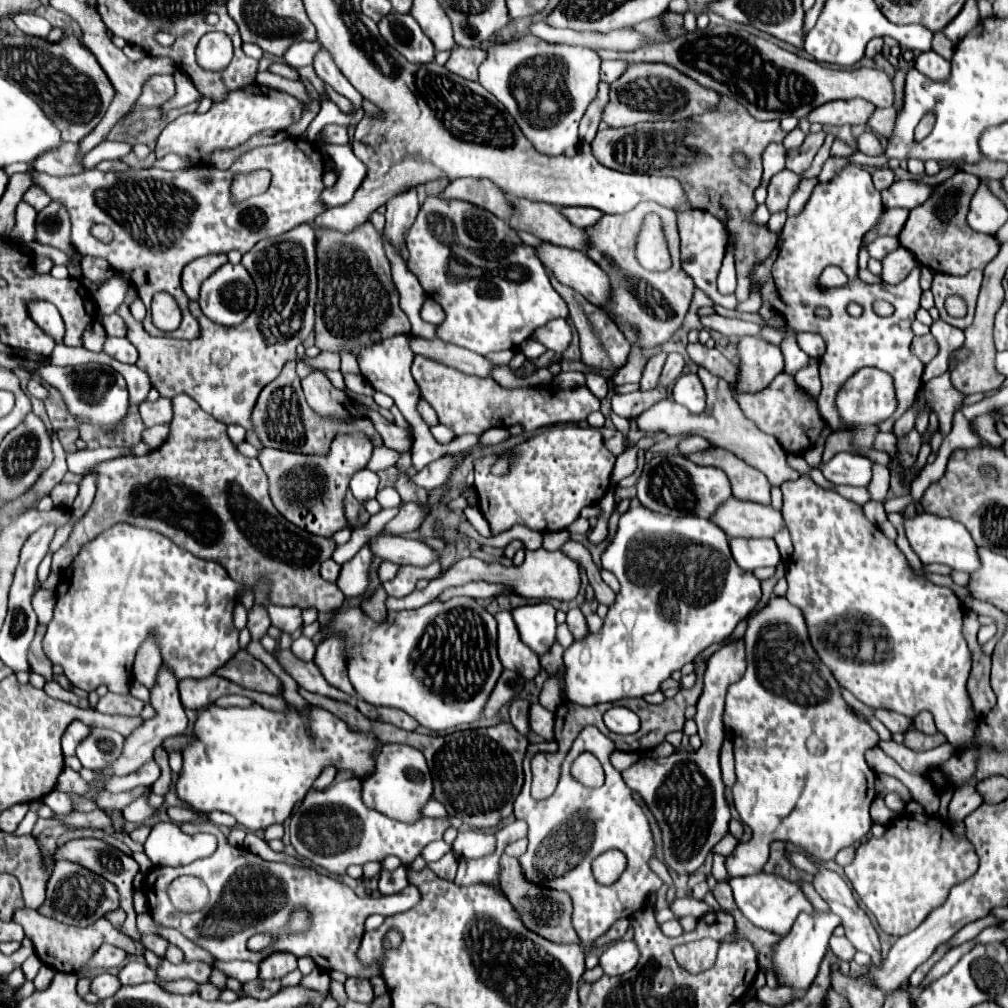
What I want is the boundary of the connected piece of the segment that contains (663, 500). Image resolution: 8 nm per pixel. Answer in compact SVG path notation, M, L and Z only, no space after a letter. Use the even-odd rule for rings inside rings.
M679 452L655 456L643 466L643 472L637 480L637 498L639 502L655 512L671 516L701 516L711 518L711 514L731 496L731 486L723 470L707 468L689 462Z

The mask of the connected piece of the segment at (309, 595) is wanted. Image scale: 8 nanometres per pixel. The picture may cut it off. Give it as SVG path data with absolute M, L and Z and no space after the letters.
M185 394L173 398L173 422L167 440L153 452L145 456L127 456L117 460L99 462L89 472L97 476L97 494L87 510L87 514L77 522L69 540L53 554L51 570L65 570L75 552L81 550L85 542L101 534L103 530L127 522L139 528L149 528L159 534L165 534L177 546L189 550L197 558L219 562L233 580L243 584L255 584L259 576L269 578L269 600L279 606L299 606L299 608L317 608L319 612L335 612L341 608L345 596L337 584L329 584L319 574L319 564L331 558L335 542L331 538L319 538L309 534L303 528L287 522L279 510L273 506L269 496L269 482L257 458L243 456L227 436L227 426L211 418L199 408L199 404Z

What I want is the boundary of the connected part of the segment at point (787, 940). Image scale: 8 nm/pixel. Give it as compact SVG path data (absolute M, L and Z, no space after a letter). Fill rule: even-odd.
M815 912L813 914L801 914L795 920L791 932L775 944L771 962L775 968L773 972L777 978L777 984L787 986L791 990L807 990L817 976L819 964L821 964L821 960L829 948L831 932L837 926L839 926L839 918L835 918L835 914L831 914L831 912L827 912L827 914L815 914Z

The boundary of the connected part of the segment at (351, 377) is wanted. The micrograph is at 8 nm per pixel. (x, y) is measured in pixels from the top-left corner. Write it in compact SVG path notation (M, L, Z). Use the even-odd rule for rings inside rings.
M343 374L345 376L345 386L353 394L363 394L363 396L373 396L373 386L361 376L361 374Z

